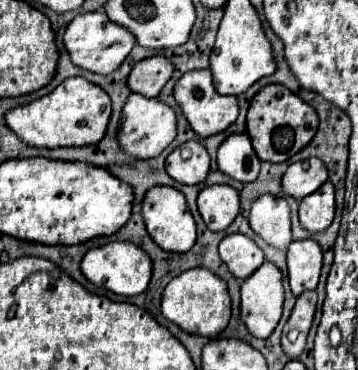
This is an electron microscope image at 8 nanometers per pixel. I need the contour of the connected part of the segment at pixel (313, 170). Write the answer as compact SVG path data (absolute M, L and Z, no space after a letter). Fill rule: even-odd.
M312 157L306 161L296 161L282 175L282 193L300 201L316 191L326 179L328 171L320 159Z

